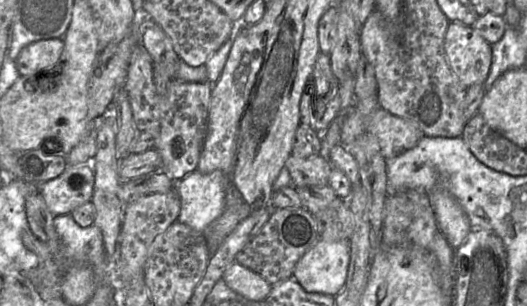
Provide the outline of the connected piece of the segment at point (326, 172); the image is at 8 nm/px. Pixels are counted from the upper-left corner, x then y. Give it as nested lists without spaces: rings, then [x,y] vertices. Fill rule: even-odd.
[[[290,155],[285,163],[294,187],[311,187],[328,184],[333,166],[329,159],[316,155],[299,158]]]

